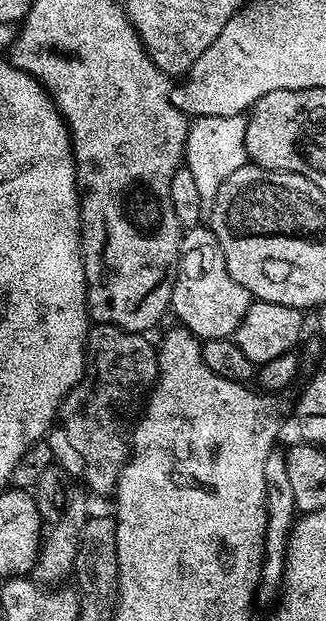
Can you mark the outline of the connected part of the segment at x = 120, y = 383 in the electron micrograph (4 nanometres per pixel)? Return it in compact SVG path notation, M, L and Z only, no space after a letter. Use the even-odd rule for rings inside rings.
M94 323L86 334L86 372L62 400L61 434L84 457L81 478L98 495L115 494L122 467L132 454L134 426L158 381L158 353L155 344L146 339L145 334L136 331Z

